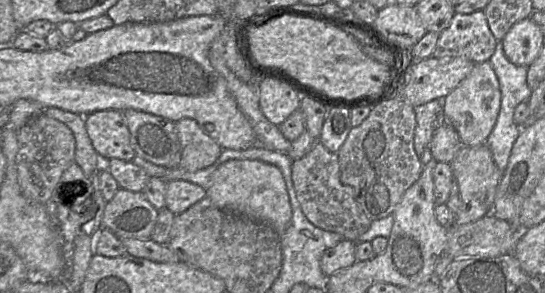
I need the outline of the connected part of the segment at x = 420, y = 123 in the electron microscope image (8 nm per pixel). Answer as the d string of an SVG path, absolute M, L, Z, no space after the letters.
M435 99L414 107L416 128L414 133L414 149L421 161L424 149L431 141L434 129L440 123L448 122L442 112L442 99Z

